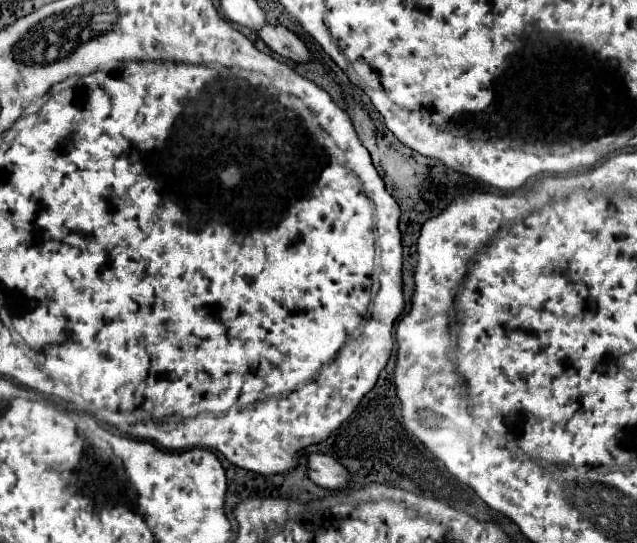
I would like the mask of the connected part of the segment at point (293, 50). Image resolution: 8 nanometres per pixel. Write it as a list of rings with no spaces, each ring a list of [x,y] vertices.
[[[266,25],[258,31],[258,35],[274,53],[294,63],[308,63],[312,59],[312,53],[308,51],[308,47],[282,25]]]

